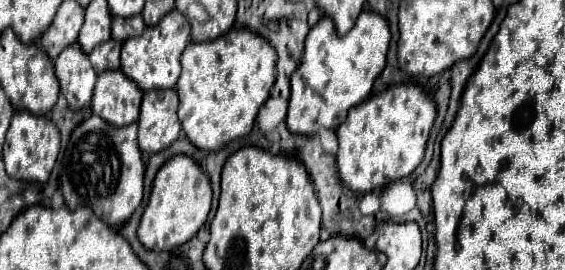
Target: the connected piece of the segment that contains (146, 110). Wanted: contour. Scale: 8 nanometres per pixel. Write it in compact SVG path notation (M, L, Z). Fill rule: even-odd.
M149 90L143 94L137 138L141 152L155 154L179 138L177 104L179 98L175 90Z

